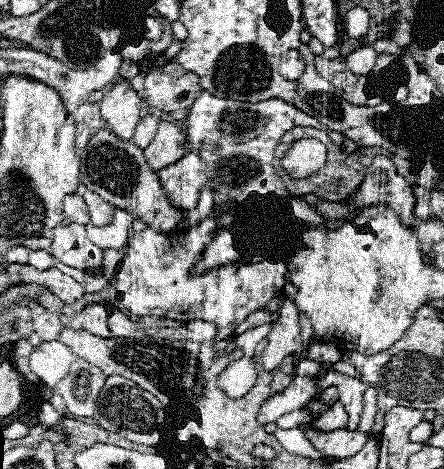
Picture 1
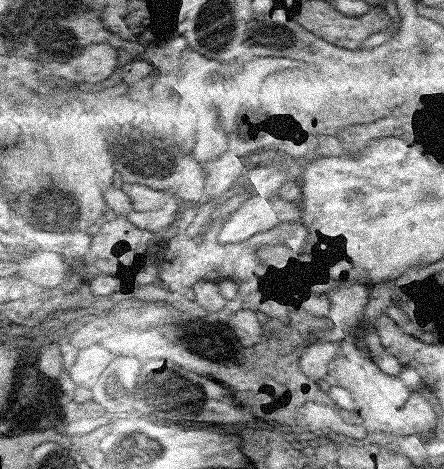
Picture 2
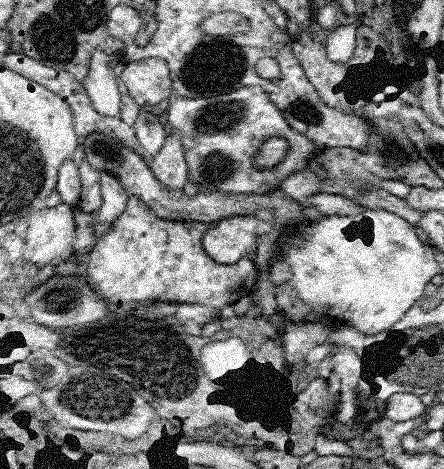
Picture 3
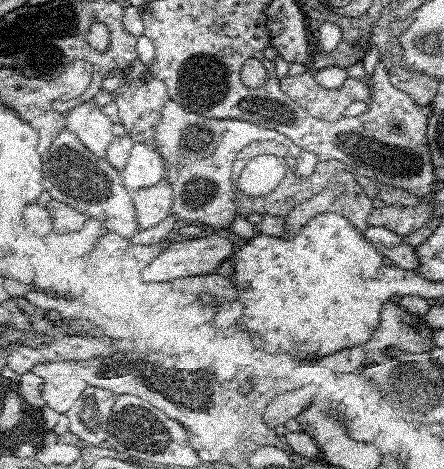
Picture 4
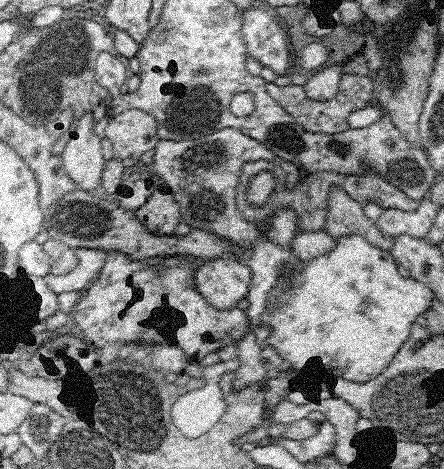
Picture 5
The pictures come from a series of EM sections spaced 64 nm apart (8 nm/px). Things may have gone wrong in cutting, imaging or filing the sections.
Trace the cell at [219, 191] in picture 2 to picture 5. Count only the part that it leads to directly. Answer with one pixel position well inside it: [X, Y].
[160, 214]

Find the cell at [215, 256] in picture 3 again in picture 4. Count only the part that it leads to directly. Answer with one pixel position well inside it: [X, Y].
[201, 256]

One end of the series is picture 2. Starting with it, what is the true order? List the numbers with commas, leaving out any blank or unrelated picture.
2, 4, 1, 5, 3

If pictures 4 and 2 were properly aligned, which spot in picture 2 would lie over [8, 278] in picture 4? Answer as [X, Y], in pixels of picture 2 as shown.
[67, 250]

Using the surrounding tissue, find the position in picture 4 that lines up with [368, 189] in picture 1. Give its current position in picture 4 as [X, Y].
[324, 201]

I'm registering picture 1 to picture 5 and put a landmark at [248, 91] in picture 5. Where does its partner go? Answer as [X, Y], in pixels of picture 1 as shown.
[298, 56]

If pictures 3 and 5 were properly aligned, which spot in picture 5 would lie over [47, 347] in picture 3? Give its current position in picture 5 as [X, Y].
[45, 395]

